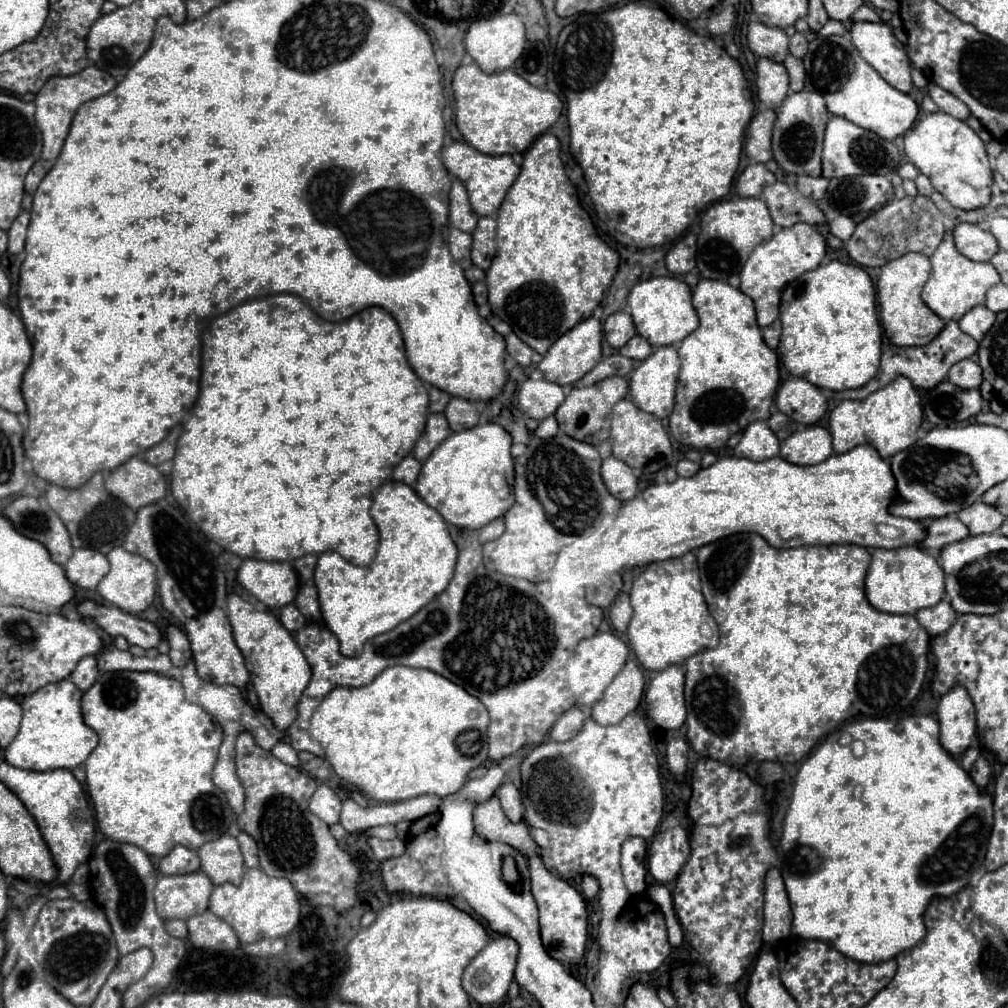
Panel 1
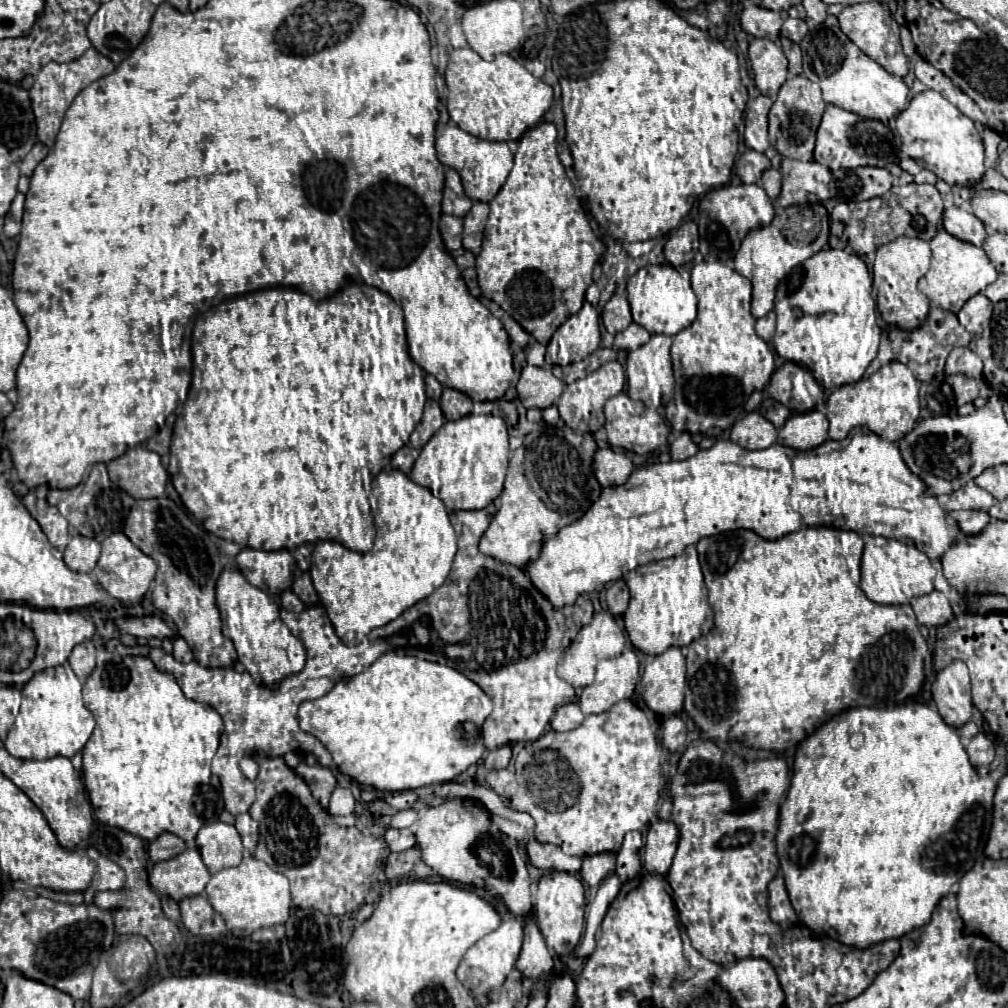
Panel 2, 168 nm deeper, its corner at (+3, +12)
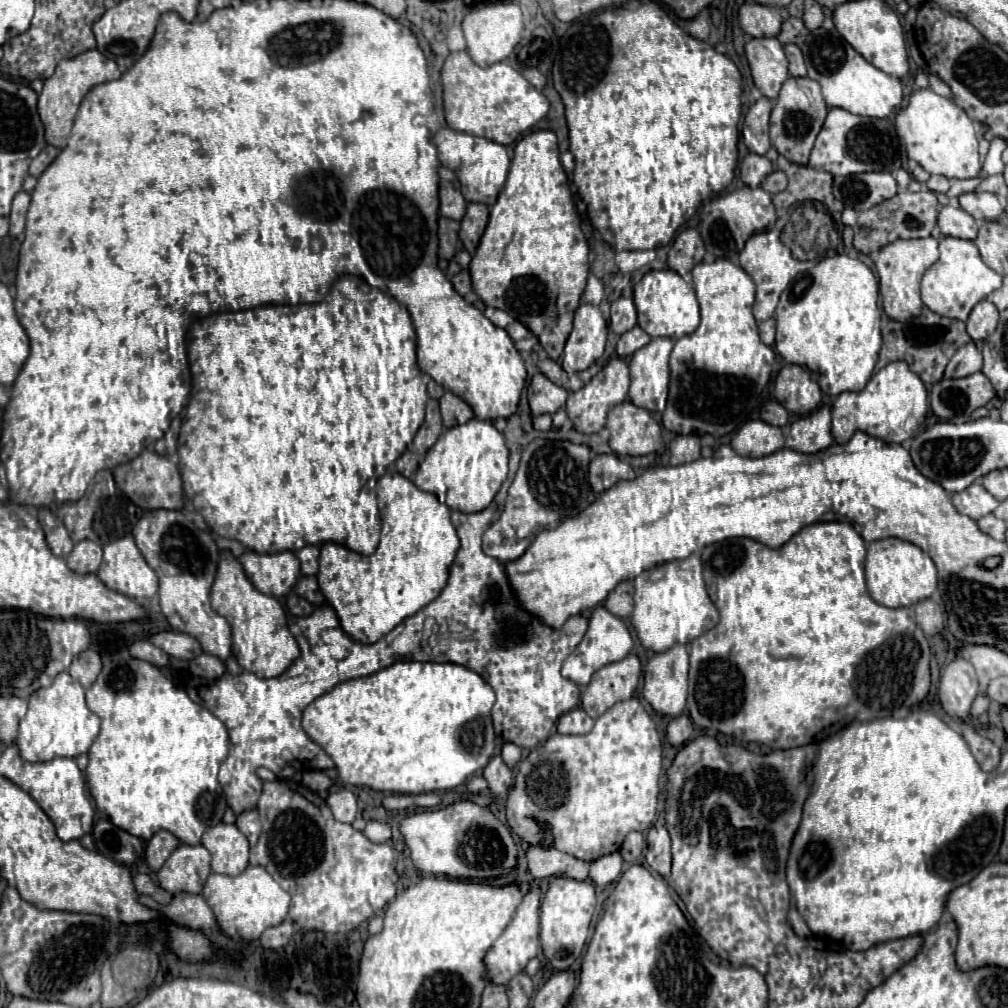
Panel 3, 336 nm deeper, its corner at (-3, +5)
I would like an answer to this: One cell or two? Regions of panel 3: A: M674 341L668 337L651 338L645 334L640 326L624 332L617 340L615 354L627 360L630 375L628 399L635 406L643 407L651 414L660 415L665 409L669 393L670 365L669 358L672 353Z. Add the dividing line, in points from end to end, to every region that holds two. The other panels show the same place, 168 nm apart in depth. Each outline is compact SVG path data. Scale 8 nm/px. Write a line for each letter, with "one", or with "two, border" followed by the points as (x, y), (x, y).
A: two, border (651, 338), (639, 349), (627, 360)

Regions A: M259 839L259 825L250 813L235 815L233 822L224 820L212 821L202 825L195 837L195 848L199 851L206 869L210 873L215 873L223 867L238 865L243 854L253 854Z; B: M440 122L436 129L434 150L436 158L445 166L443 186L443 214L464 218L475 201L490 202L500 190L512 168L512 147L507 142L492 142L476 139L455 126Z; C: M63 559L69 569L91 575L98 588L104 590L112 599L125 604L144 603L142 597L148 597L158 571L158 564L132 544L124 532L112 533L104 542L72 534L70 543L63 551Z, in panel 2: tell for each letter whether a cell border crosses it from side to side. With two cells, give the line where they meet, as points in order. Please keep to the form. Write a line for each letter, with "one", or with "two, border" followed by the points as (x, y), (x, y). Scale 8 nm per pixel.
A: two, border (232, 823), (239, 835), (244, 852)
B: two, border (445, 168), (453, 168), (457, 172), (464, 192), (473, 201)
C: two, border (101, 542), (101, 552), (94, 567), (94, 576)

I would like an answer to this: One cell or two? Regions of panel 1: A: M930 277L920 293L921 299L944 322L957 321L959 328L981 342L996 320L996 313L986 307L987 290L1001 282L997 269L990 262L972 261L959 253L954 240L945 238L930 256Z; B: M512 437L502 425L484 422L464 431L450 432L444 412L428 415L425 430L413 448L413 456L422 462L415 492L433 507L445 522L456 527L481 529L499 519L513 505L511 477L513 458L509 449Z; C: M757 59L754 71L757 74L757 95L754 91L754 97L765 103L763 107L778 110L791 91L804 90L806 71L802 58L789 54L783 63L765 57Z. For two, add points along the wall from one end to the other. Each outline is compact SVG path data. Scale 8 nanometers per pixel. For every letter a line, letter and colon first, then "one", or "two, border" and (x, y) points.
A: two, border (984, 304), (973, 306), (957, 321)
B: two, border (450, 432), (435, 448), (422, 462)
C: two, border (783, 63), (788, 77), (791, 90)

